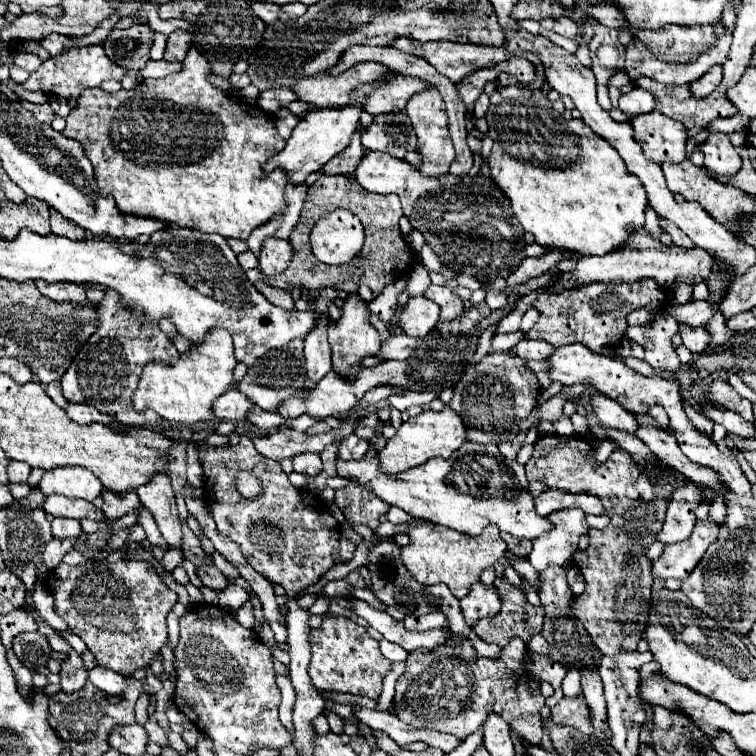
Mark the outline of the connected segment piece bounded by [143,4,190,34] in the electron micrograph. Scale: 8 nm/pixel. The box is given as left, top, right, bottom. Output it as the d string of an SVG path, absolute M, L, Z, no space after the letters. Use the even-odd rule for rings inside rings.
M145 4L145 14L147 14L150 28L155 32L163 34L171 34L176 29L188 30L190 27L187 20L161 20L157 14L157 6L155 4Z

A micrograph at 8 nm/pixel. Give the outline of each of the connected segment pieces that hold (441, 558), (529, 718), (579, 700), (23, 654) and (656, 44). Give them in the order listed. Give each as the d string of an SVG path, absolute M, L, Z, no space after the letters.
M411 524L407 530L411 544L401 550L405 566L411 570L419 584L447 584L455 598L465 598L475 582L479 582L479 574L493 566L493 562L507 552L507 544L501 540L499 530L495 526L487 526L479 536L467 536L455 530L447 530L435 524Z
M467 638L459 640L459 644L451 642L449 646L439 646L433 652L411 652L407 658L407 670L397 680L395 698L389 710L401 720L411 720L413 726L449 732L457 738L467 738L489 714L499 714L521 738L531 744L539 744L539 710L543 708L545 698L541 694L533 694L527 686L529 674L523 666L523 656L527 654L525 642L513 638L507 648L503 648L501 658L489 660L479 656Z
M583 696L559 700L559 704L551 708L551 720L561 726L571 726L587 736L595 734L595 728L591 726L591 712Z
M23 632L13 638L13 652L23 666L35 670L49 662L49 642L39 632Z
M721 20L719 26L667 26L667 30L639 30L635 38L649 44L653 54L663 58L663 62L691 62L695 54L709 50L709 46L719 40L723 30L725 24Z

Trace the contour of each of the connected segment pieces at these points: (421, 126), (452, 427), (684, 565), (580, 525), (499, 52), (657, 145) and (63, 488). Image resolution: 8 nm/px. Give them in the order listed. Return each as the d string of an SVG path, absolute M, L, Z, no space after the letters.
M429 88L429 90L423 90L423 92L415 94L407 102L405 112L411 118L411 124L415 126L415 134L417 134L415 152L419 152L421 160L423 160L421 166L419 166L419 172L427 174L427 176L443 176L443 174L447 174L451 162L455 160L455 148L453 148L453 142L451 142L451 136L449 136L449 130L447 130L445 104L443 104L443 98L441 98L439 90Z
M445 406L441 412L425 410L419 416L403 422L397 434L391 440L387 440L385 450L379 452L381 470L387 474L395 474L395 472L415 468L435 456L449 458L465 440L467 440L467 428L463 426L463 420L449 406Z
M711 518L699 520L687 540L665 546L663 554L653 562L653 578L687 578L717 536L719 524L715 524Z
M577 508L557 510L549 514L547 520L553 524L553 528L533 540L531 564L535 570L545 570L551 564L565 566L577 550L579 536L587 534L589 530L583 510Z
M397 38L389 46L399 48L403 52L425 58L437 72L451 78L455 84L461 82L467 74L491 68L493 64L505 62L511 56L503 54L503 48L475 46L475 44L457 44L457 42L411 42L407 38Z
M651 110L651 114L639 114L631 118L633 138L641 144L643 154L655 162L663 162L665 158L673 162L685 160L687 146L687 128L661 114L659 110Z
M61 466L55 470L47 470L39 482L39 488L45 496L63 494L67 498L83 498L93 502L97 496L101 496L103 484L87 468Z

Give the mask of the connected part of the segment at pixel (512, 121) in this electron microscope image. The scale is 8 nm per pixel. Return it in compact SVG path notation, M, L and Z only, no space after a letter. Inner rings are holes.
M497 86L489 98L491 104L485 114L489 122L487 136L495 142L489 156L491 180L503 190L505 198L509 198L513 216L521 222L525 232L535 236L537 244L603 256L625 242L631 234L627 228L643 228L647 204L643 184L627 172L623 158L619 158L619 154L583 120L565 120L553 110L543 90L531 90L527 86Z

